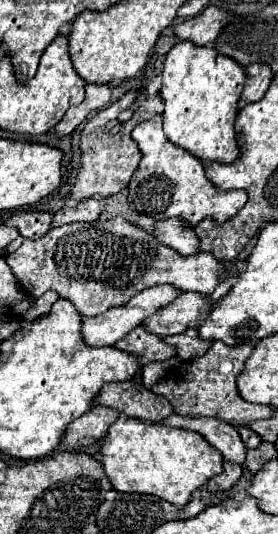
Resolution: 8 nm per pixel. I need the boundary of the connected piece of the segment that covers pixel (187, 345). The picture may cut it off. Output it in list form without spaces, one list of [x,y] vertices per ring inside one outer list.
[[[187,328],[181,334],[167,336],[165,342],[173,344],[177,348],[177,356],[181,360],[193,360],[193,358],[205,354],[209,350],[209,346],[213,344],[213,340],[201,340],[201,336],[197,336],[197,328]]]

